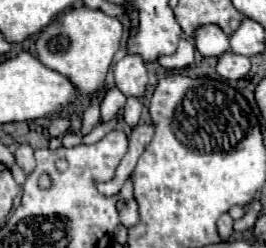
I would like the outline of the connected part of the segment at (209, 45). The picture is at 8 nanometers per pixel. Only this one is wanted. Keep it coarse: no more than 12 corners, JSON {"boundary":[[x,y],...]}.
{"boundary":[[215,24],[197,28],[195,48],[207,58],[229,50],[229,38]]}

